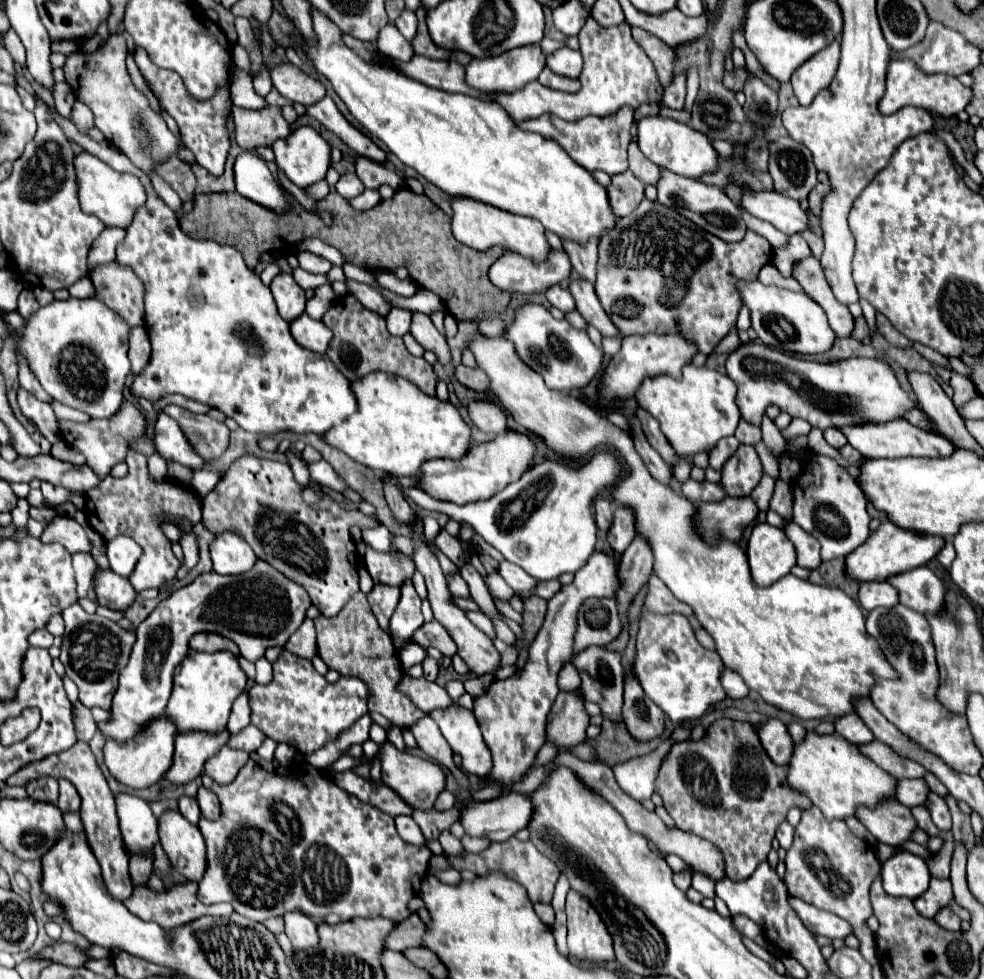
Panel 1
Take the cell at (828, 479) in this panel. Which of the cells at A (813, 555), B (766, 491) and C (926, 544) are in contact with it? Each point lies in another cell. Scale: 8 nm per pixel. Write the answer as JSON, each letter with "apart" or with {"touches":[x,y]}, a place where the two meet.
{"A":{"touches":[810,535]},"B":"apart","C":{"touches":[859,545]}}

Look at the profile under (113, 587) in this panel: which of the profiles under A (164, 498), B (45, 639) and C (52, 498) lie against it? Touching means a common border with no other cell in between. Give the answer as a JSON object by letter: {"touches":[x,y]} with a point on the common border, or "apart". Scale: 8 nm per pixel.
{"A":{"touches":[132,585]},"B":"apart","C":"apart"}

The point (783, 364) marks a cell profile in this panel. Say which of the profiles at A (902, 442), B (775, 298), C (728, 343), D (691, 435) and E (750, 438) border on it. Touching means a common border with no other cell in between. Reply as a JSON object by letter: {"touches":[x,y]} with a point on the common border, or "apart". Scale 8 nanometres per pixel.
{"A":{"touches":[869,422]},"B":{"touches":[776,348]},"C":{"touches":[732,350]},"D":{"touches":[736,392]},"E":{"touches":[750,423]}}

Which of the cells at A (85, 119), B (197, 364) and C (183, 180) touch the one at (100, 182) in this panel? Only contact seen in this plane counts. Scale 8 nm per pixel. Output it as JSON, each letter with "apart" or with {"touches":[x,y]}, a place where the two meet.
{"A":"apart","B":{"touches":[123,171]},"C":"apart"}

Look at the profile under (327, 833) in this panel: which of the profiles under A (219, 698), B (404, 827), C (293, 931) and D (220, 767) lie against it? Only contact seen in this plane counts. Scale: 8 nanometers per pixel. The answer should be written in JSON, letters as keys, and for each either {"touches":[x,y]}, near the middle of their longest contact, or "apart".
{"A":"apart","B":{"touches":[402,838]},"C":{"touches":[302,913]},"D":{"touches":[228,783]}}

